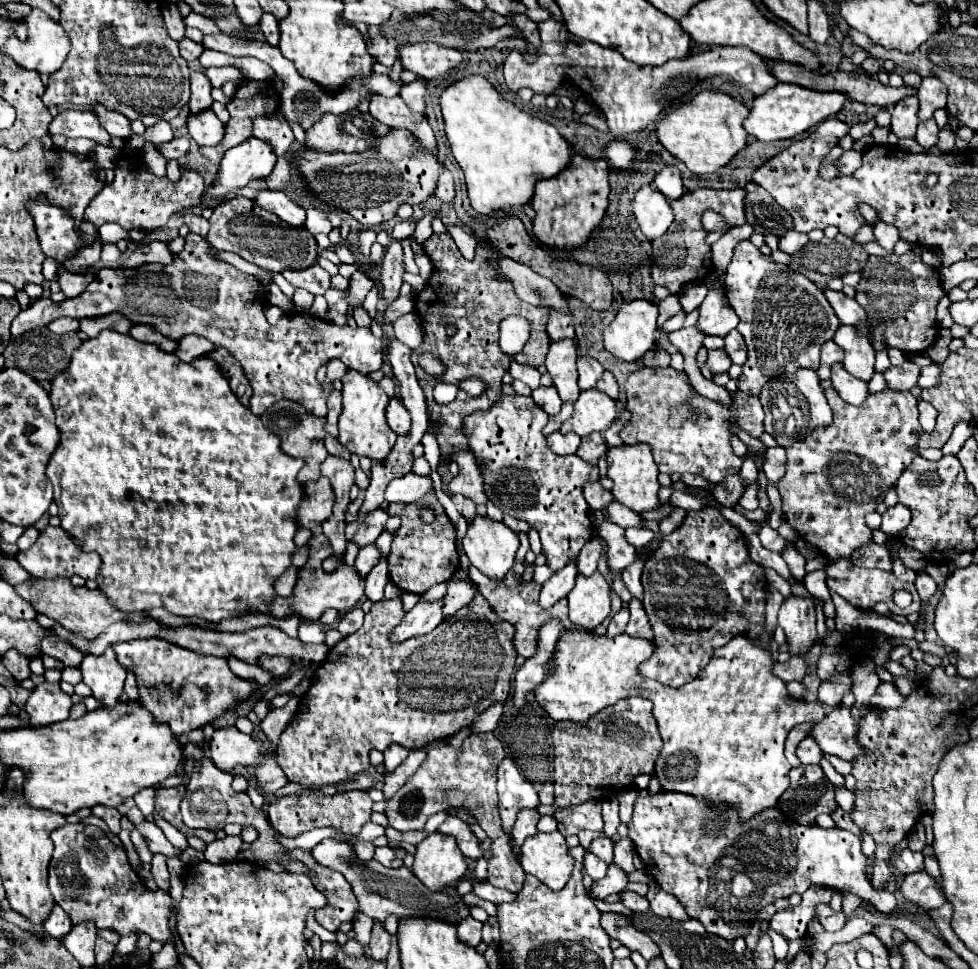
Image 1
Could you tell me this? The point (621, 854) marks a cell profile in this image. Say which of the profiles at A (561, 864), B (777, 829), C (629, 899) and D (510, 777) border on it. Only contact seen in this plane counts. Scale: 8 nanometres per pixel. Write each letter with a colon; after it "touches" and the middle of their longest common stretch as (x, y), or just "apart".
A: apart
B: touches (634, 844)
C: apart
D: apart

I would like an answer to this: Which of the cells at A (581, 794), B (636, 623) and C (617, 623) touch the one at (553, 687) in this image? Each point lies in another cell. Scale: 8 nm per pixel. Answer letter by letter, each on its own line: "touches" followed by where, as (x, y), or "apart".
A: touches (617, 702)
B: touches (638, 636)
C: touches (614, 636)

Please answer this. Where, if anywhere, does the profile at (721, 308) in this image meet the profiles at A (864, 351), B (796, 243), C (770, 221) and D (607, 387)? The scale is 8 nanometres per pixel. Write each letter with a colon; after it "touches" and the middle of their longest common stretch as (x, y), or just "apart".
A: apart
B: apart
C: apart
D: apart

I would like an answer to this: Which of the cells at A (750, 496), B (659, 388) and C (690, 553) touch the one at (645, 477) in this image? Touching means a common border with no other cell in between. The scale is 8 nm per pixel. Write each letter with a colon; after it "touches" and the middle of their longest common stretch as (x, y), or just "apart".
A: apart
B: touches (651, 452)
C: apart

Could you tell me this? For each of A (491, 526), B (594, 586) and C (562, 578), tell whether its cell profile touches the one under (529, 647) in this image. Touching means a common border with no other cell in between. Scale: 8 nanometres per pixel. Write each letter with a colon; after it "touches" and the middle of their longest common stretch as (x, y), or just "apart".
A: touches (488, 575)
B: touches (567, 613)
C: touches (552, 605)

